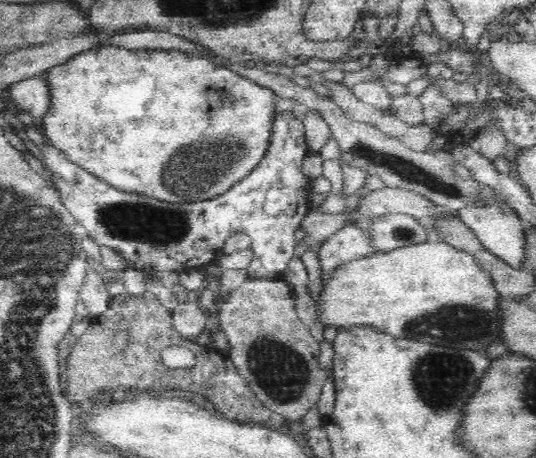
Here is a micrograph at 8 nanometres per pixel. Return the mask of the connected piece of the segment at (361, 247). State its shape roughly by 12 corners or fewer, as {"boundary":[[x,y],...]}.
{"boundary":[[357,222],[345,223],[321,243],[321,280],[333,264],[370,255],[370,238]]}

